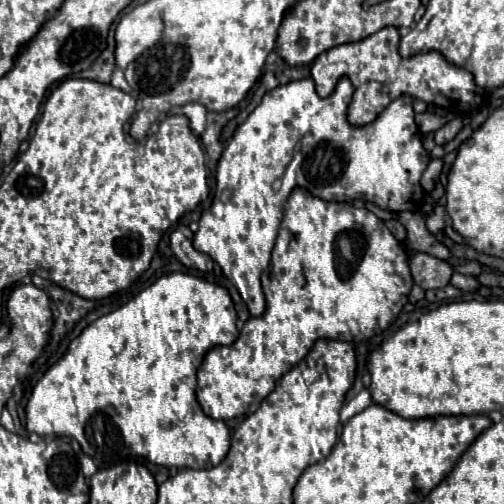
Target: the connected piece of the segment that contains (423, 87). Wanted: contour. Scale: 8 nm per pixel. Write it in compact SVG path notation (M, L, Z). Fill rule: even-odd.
M386 26L382 30L378 30L376 34L372 36L366 36L364 40L360 42L352 42L352 44L340 44L340 46L334 46L326 52L322 52L310 66L310 76L316 84L316 92L318 96L328 96L330 94L330 88L342 78L342 76L348 76L350 82L354 84L354 98L352 98L352 106L348 108L348 120L350 124L354 126L364 126L364 124L370 124L392 100L399 98L403 94L410 94L414 98L420 98L428 104L436 105L438 107L450 106L450 111L454 112L470 112L478 106L482 106L484 102L484 90L476 86L472 74L464 68L458 68L458 66L452 66L440 52L432 50L432 52L426 52L426 54L416 54L416 56L410 56L410 58L400 58L398 54L398 40L400 40L400 34L394 26Z

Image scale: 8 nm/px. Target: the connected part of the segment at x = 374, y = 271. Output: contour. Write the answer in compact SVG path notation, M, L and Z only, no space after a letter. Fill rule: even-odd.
M294 188L286 202L270 266L262 272L266 312L250 318L234 344L216 346L206 354L198 368L196 388L202 410L218 420L246 414L274 390L276 382L308 354L318 338L356 342L382 334L402 312L412 284L408 254L378 216L350 202L326 202L304 188Z

